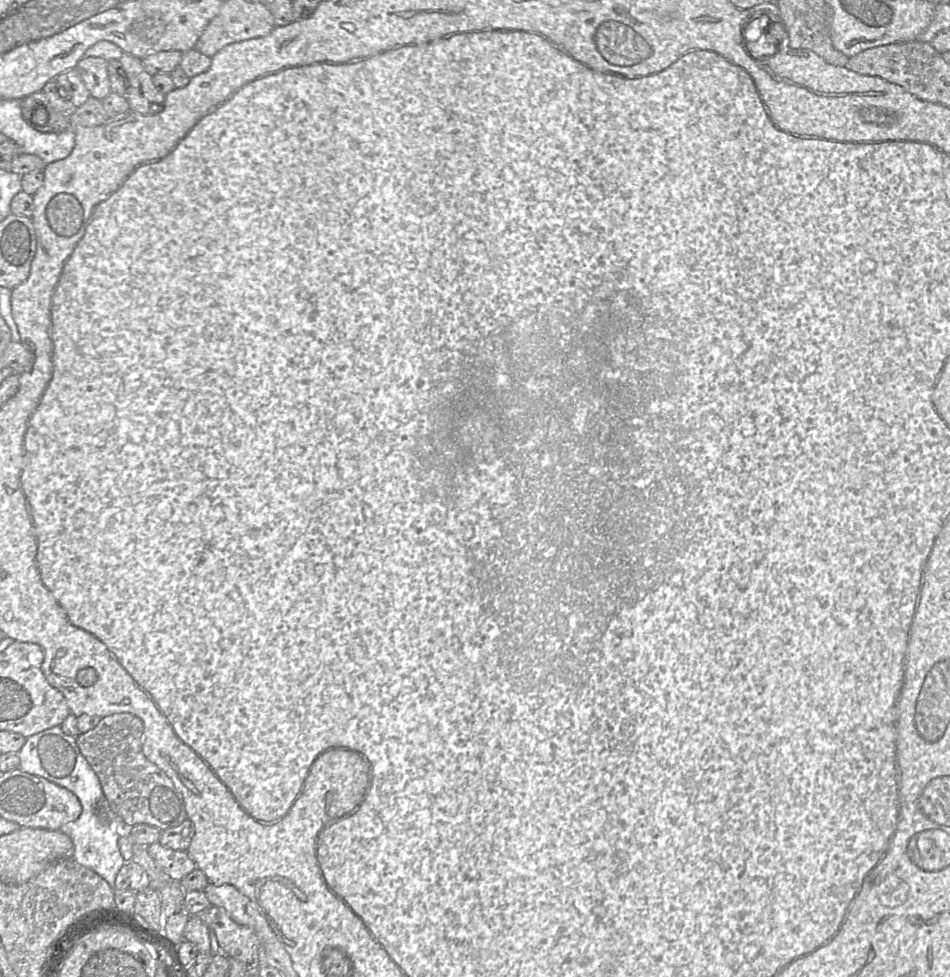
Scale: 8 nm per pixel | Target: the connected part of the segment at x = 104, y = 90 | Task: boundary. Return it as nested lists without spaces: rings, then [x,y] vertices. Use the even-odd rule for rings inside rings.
[[[83,57],[76,65],[90,96],[103,100],[111,93],[108,61],[100,57]]]

